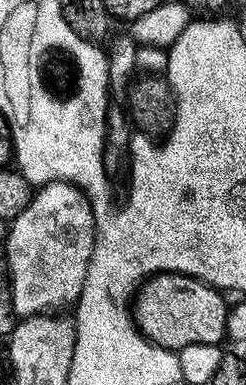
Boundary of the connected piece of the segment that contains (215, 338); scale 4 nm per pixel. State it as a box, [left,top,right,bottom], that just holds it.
[131,273,230,351]

